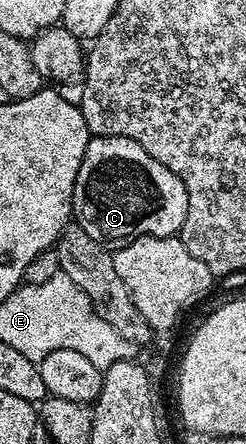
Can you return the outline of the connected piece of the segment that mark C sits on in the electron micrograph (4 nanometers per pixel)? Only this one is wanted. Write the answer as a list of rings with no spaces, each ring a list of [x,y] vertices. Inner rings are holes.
[[[121,135],[89,138],[74,181],[72,219],[94,241],[123,245],[143,235],[176,235],[182,221],[186,221],[187,208],[186,185],[162,161],[154,161],[138,141]]]

